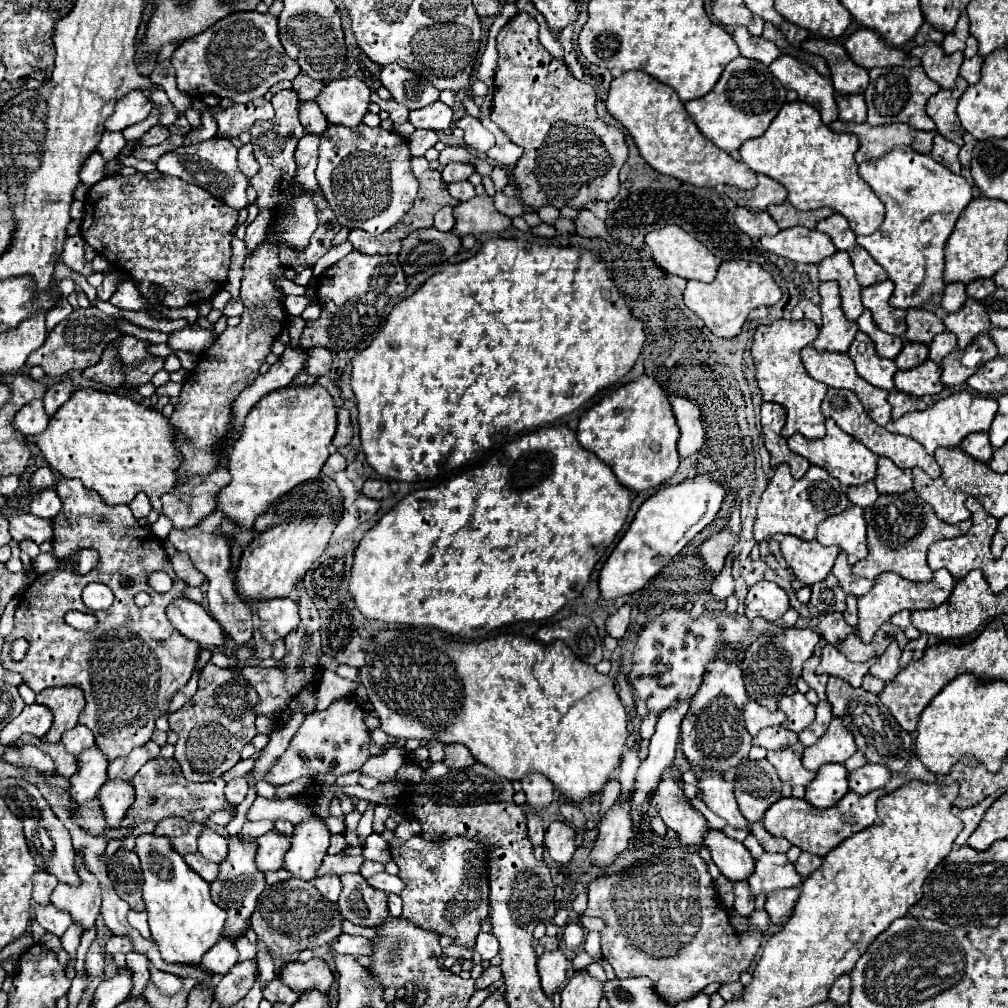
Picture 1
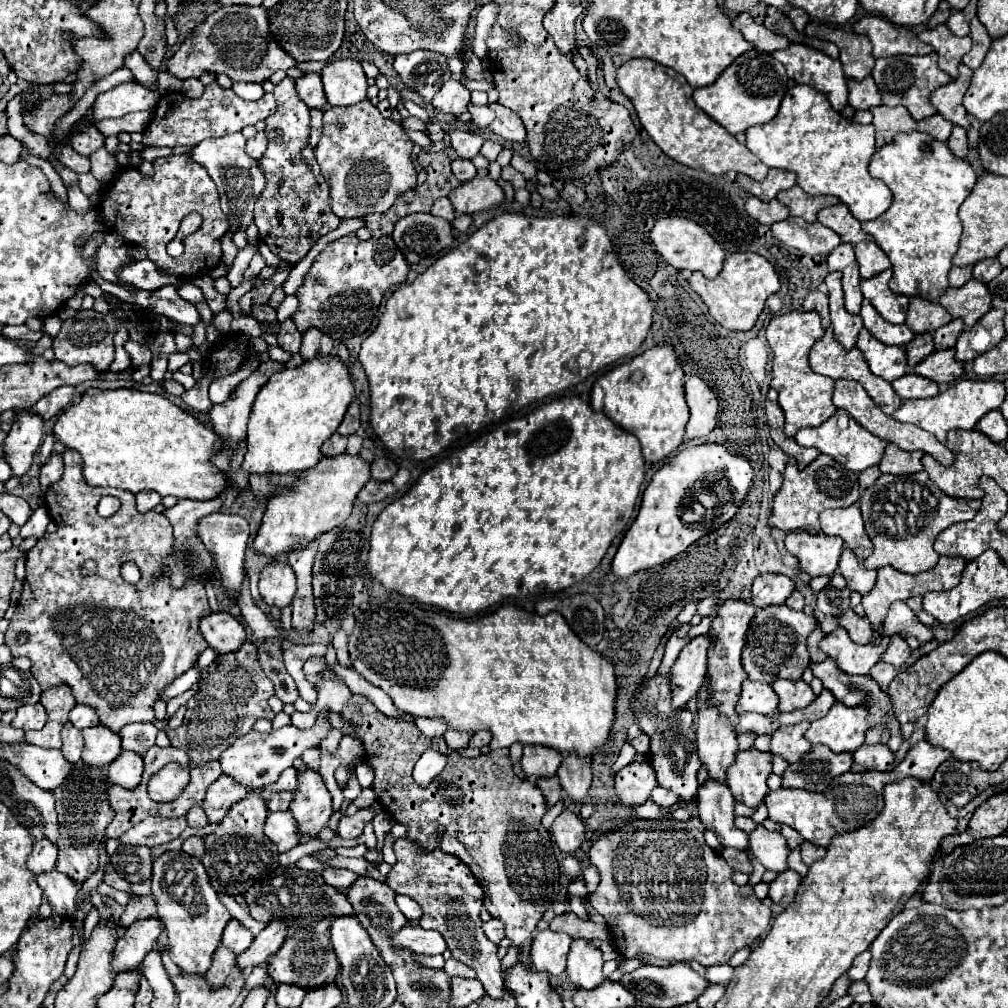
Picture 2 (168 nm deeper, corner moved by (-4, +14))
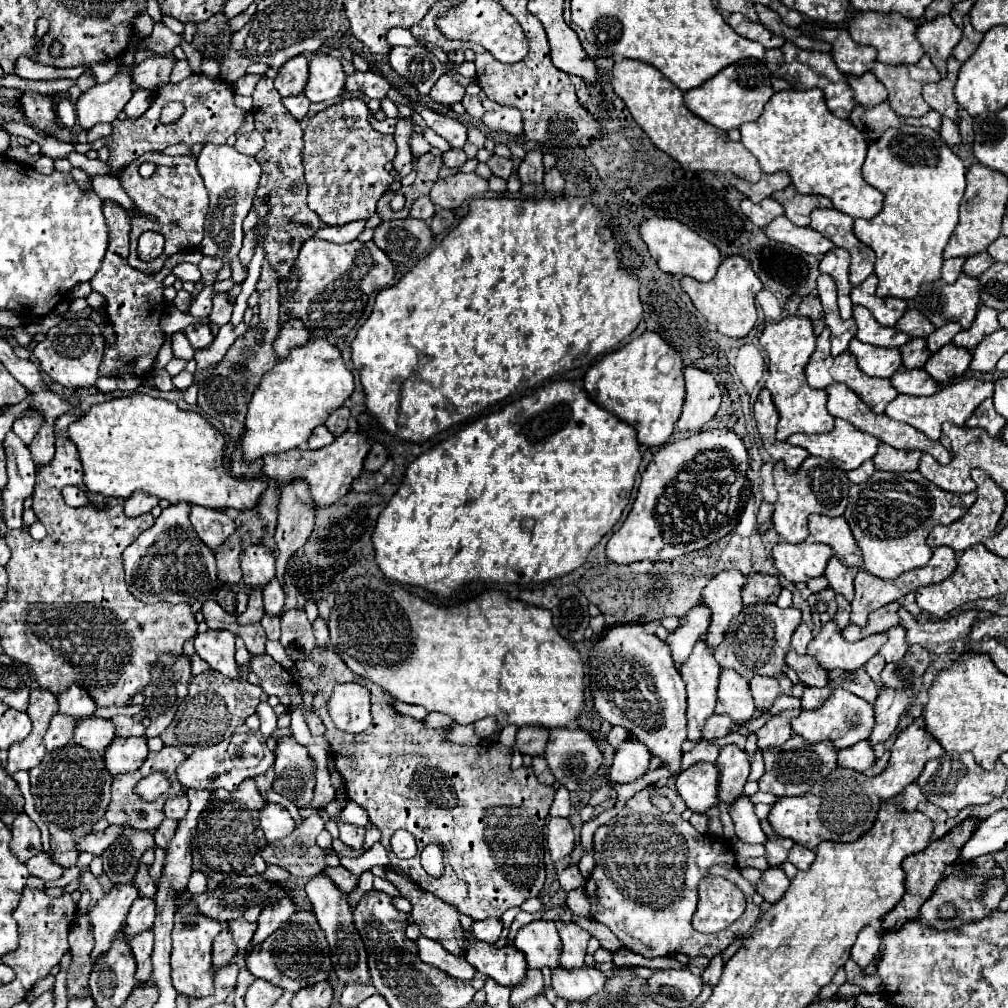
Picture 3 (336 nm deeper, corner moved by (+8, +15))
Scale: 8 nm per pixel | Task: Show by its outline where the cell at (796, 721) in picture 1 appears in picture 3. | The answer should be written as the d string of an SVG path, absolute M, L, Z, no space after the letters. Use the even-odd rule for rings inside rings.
M779 673L773 677L753 677L749 681L749 687L751 687L757 709L767 709L773 705L773 701L781 693L791 693L793 683L789 681L789 677L785 673Z

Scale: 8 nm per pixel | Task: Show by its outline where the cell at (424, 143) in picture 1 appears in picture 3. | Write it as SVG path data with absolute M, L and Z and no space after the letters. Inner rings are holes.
M353 71L351 75L347 75L347 81L345 81L345 89L347 91L361 91L365 93L369 99L381 99L387 95L389 91L389 83L377 75L377 73L361 73L361 71Z

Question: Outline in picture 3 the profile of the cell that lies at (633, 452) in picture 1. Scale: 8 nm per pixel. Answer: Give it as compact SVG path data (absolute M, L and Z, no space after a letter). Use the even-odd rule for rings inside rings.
M645 331L621 349L607 353L599 361L595 361L585 373L585 391L597 405L633 425L637 429L637 439L641 445L663 445L673 433L685 401L681 355L673 347L669 347L657 333ZM664 355L674 361L673 367L667 372L662 372L657 366Z

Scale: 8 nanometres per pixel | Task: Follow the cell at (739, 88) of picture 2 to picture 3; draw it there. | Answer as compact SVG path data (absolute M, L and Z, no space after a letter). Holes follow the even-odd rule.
M741 59L723 71L719 71L715 77L705 81L703 85L685 91L685 105L689 111L699 115L703 121L729 131L735 127L741 127L747 121L759 119L763 113L765 103L771 99L771 73L765 63L755 59Z

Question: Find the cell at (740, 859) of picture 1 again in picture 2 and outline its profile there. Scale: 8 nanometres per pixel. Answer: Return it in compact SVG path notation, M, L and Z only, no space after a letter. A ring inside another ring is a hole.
M705 782L699 788L699 820L705 830L711 830L721 846L735 850L749 850L749 836L735 826L733 814L735 798L727 784L721 782Z

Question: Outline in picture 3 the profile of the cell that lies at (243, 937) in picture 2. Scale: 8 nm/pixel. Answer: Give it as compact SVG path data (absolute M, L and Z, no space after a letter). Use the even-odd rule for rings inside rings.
M239 917L239 919L235 919L235 921L229 923L229 929L231 929L233 937L235 937L237 947L247 951L247 949L251 947L253 935L255 935L255 931L257 931L257 923L249 923L245 917Z

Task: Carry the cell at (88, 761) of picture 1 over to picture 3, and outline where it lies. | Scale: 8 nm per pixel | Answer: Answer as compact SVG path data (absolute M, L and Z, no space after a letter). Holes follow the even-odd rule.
M87 717L77 723L73 739L77 745L83 745L85 749L105 753L105 749L115 739L115 725L111 719Z

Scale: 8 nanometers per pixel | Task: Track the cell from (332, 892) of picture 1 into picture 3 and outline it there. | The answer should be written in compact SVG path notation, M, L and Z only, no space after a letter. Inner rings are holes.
M341 865L327 867L323 873L327 873L327 877L331 877L335 881L335 885L339 885L339 889L343 889L343 893L351 893L359 883L359 879L349 869L345 869Z

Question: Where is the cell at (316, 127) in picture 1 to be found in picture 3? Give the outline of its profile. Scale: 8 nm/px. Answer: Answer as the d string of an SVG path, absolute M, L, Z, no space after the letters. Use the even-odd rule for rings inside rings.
M305 55L299 57L291 57L291 61L287 61L277 77L275 77L275 89L283 95L283 97L291 97L291 95L299 95L303 93L303 85L307 83L307 71L309 71L309 59Z

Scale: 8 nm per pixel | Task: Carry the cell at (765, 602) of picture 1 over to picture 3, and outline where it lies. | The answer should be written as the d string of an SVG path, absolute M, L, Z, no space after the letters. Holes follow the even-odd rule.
M751 573L747 585L743 587L743 603L775 603L781 593L781 585L777 577L765 573Z

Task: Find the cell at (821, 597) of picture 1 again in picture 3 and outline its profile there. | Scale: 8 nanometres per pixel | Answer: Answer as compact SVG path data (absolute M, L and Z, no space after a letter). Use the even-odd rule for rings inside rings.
M831 587L821 593L811 593L807 597L807 603L811 607L813 623L817 627L823 627L827 621L833 621L835 611L837 611L837 601L835 601L835 591Z

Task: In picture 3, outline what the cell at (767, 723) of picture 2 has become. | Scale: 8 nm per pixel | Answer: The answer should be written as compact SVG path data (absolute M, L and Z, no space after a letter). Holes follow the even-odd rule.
M711 715L707 717L705 725L703 725L703 739L717 739L717 737L725 737L729 733L729 729L733 727L733 721L729 717L723 715Z

